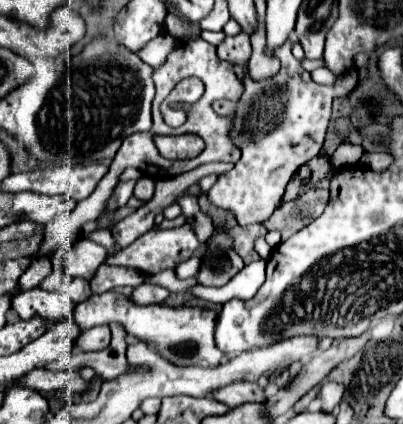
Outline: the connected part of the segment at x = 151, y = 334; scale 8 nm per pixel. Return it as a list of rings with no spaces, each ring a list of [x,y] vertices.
[[[104,292],[104,294],[92,294],[88,300],[80,302],[74,310],[76,324],[80,328],[86,328],[86,322],[96,324],[110,324],[120,322],[130,336],[136,336],[138,340],[152,344],[156,354],[164,356],[172,364],[188,366],[188,364],[222,364],[228,360],[224,352],[216,348],[214,342],[214,330],[218,314],[210,308],[196,308],[196,306],[138,306],[132,304],[132,298],[126,298],[118,292]]]

